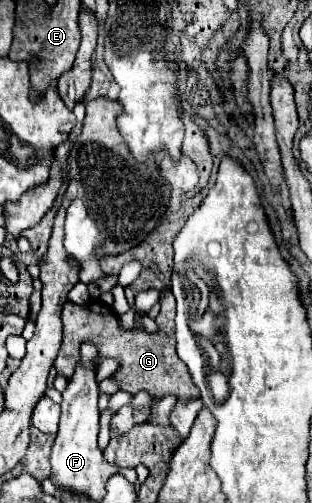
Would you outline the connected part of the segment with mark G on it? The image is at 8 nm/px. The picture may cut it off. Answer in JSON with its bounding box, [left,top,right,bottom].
[53,288,199,402]

